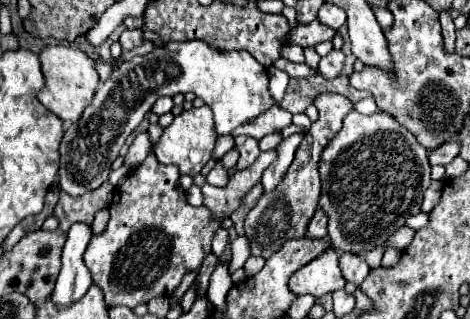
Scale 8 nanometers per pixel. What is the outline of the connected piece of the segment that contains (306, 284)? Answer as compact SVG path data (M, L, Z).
M328 249L324 255L314 259L312 263L298 269L292 279L288 279L288 289L294 295L326 295L336 289L342 289L346 285L340 267L338 267L338 255L334 249Z

